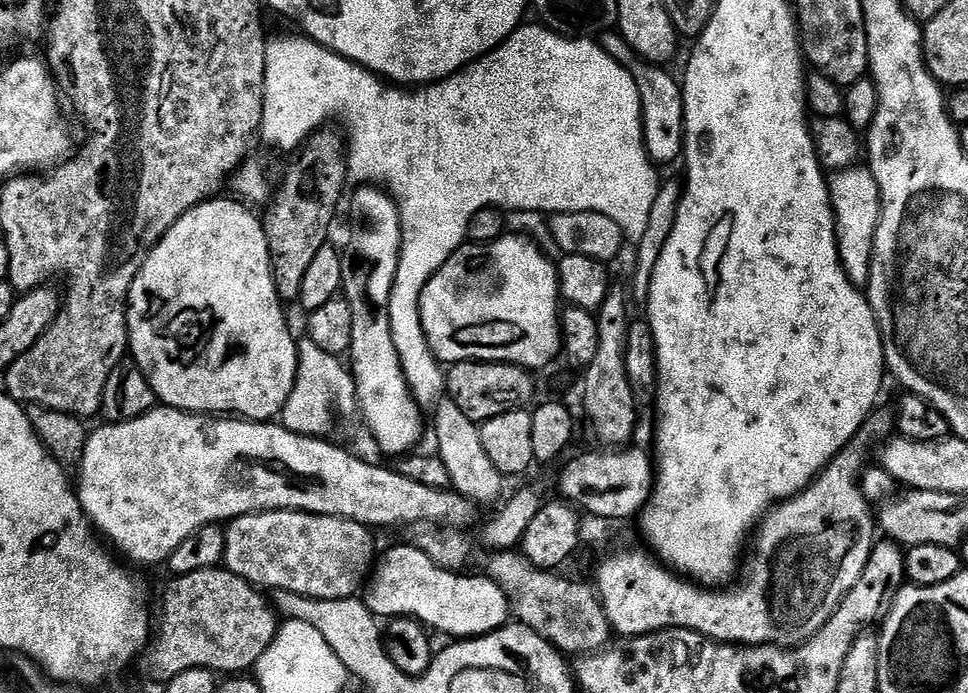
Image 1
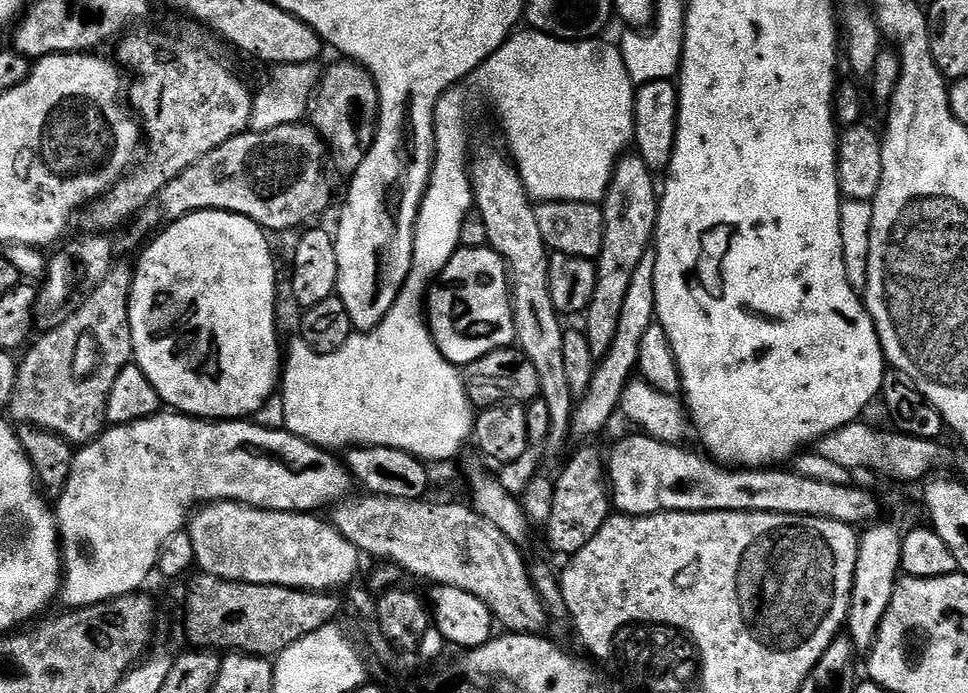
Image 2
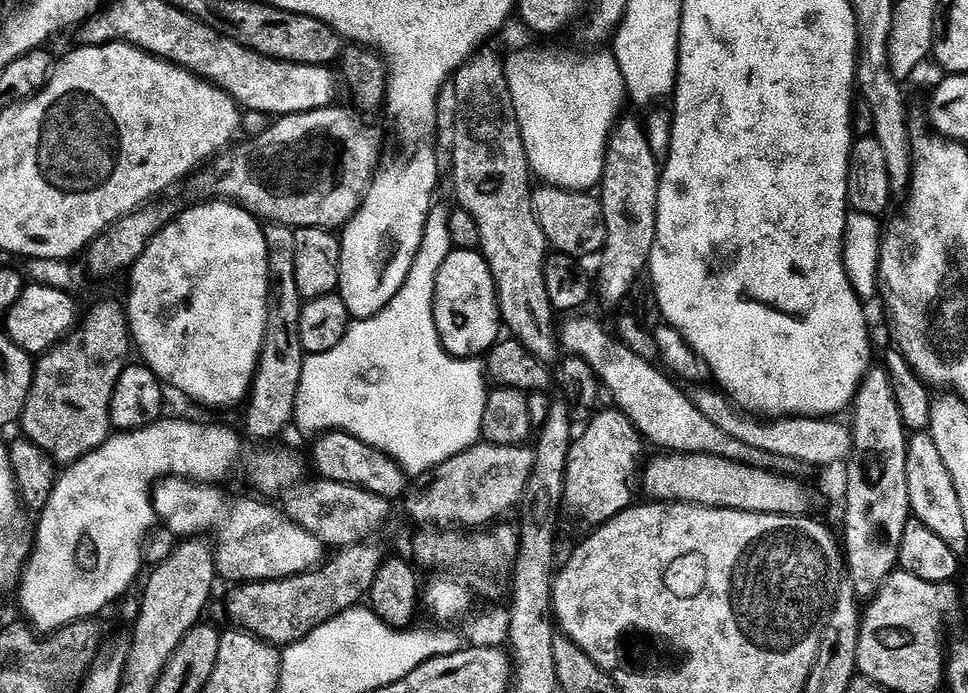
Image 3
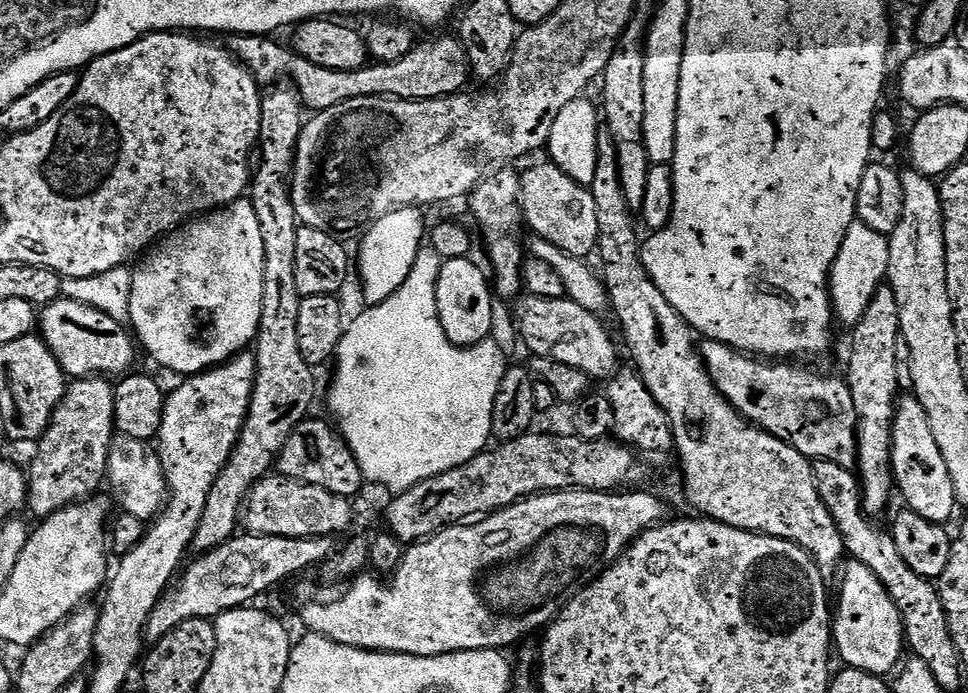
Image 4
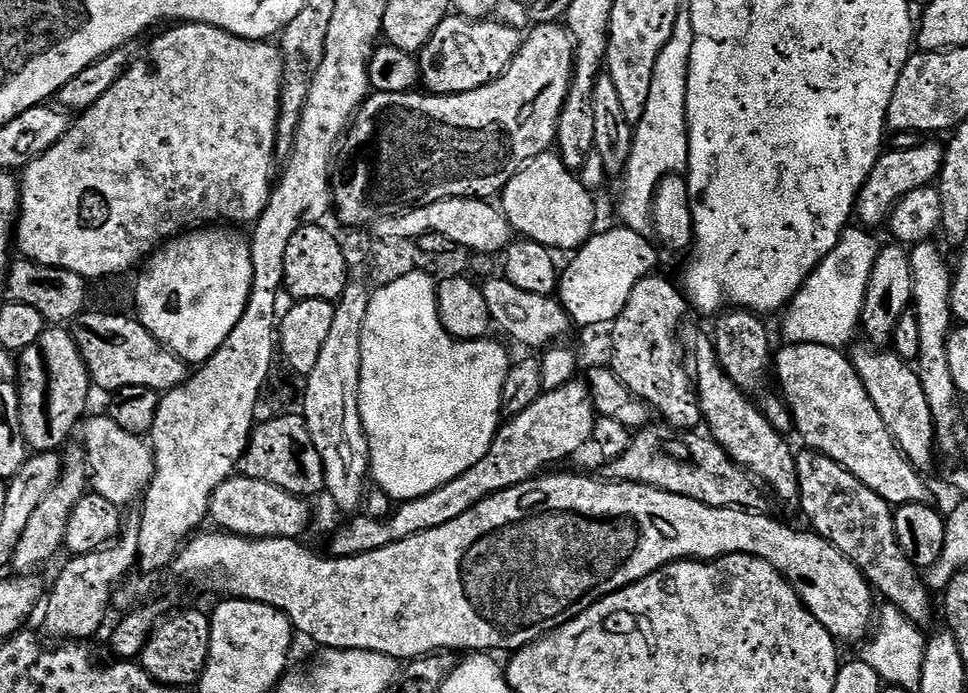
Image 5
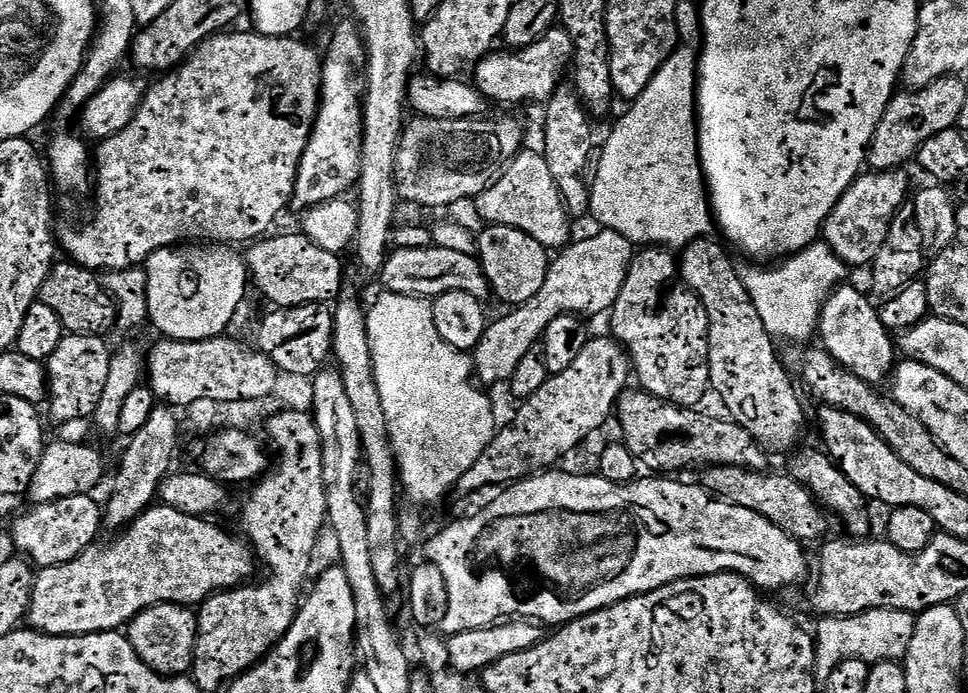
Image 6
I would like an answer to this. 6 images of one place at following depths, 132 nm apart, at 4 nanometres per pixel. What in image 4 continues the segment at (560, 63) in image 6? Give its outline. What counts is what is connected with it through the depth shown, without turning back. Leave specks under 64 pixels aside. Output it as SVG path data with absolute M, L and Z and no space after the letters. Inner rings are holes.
M232 34L227 40L228 51L244 65L257 84L272 86L283 81L280 80L283 76L289 76L305 109L313 113L363 96L395 96L397 100L443 100L446 96L457 95L468 76L470 80L468 57L464 55L464 46L455 35L440 36L429 44L417 43L412 52L406 54L406 58L398 58L398 62L393 64L372 62L358 70L326 70L322 66L314 66L314 62L302 59L291 47L283 48L276 38L268 34Z

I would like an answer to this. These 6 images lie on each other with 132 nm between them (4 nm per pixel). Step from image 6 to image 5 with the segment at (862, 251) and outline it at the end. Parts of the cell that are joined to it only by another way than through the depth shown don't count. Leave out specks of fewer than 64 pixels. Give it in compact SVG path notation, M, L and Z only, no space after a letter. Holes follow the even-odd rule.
M920 142L914 148L896 148L891 151L885 151L876 161L859 196L856 197L854 212L858 220L860 216L861 225L872 226L868 224L880 224L883 220L885 223L891 217L896 201L910 194L910 190L929 187L939 177L944 161L944 148L941 145Z

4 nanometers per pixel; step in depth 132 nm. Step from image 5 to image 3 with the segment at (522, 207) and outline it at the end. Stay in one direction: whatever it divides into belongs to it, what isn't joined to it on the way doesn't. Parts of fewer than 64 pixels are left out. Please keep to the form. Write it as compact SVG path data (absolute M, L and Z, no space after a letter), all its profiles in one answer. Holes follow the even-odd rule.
M540 186L533 191L532 205L538 218L538 226L546 234L549 245L555 251L585 258L603 253L606 234L606 218L599 199L588 192L571 192L565 188Z

